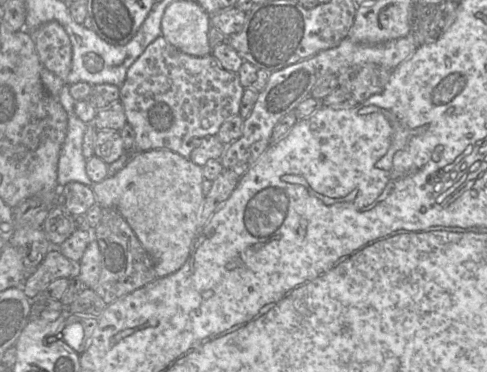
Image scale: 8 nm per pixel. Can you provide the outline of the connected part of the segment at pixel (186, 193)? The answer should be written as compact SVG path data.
M169 149L133 154L115 175L92 186L96 204L117 210L127 221L152 258L157 278L182 268L199 233L199 215L204 202L202 167Z

